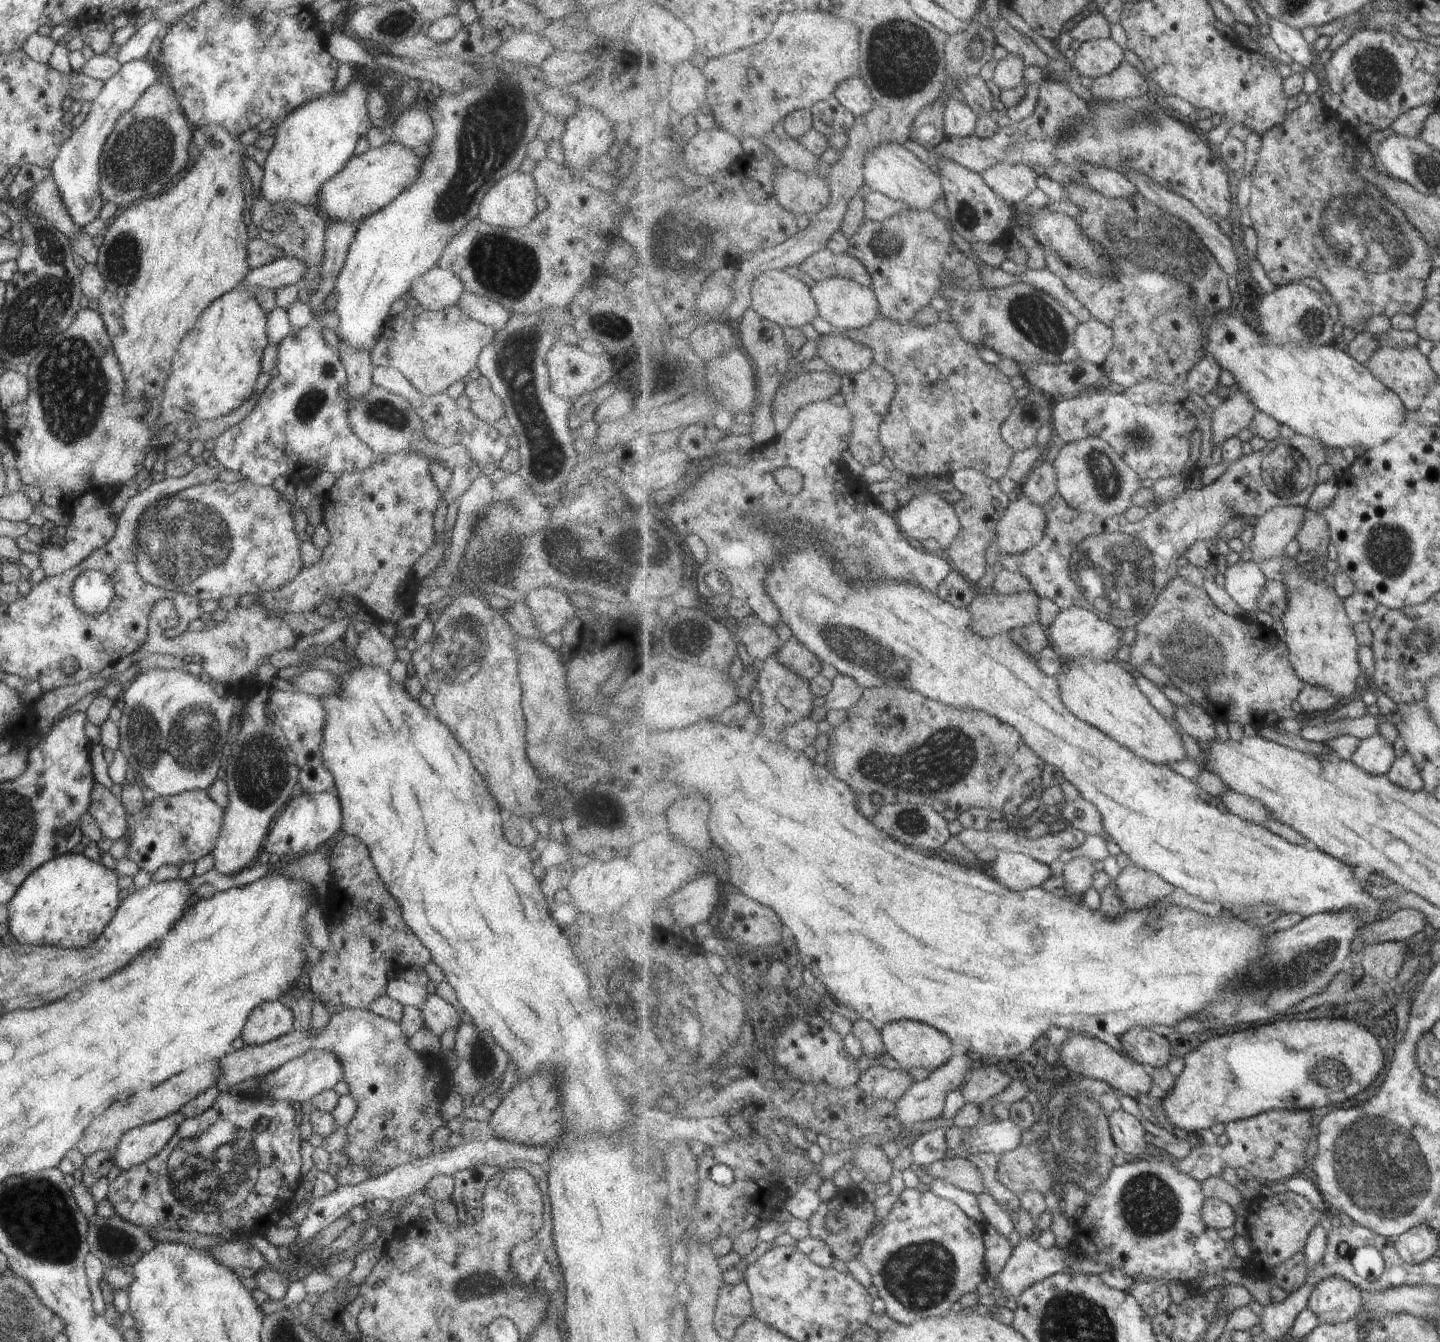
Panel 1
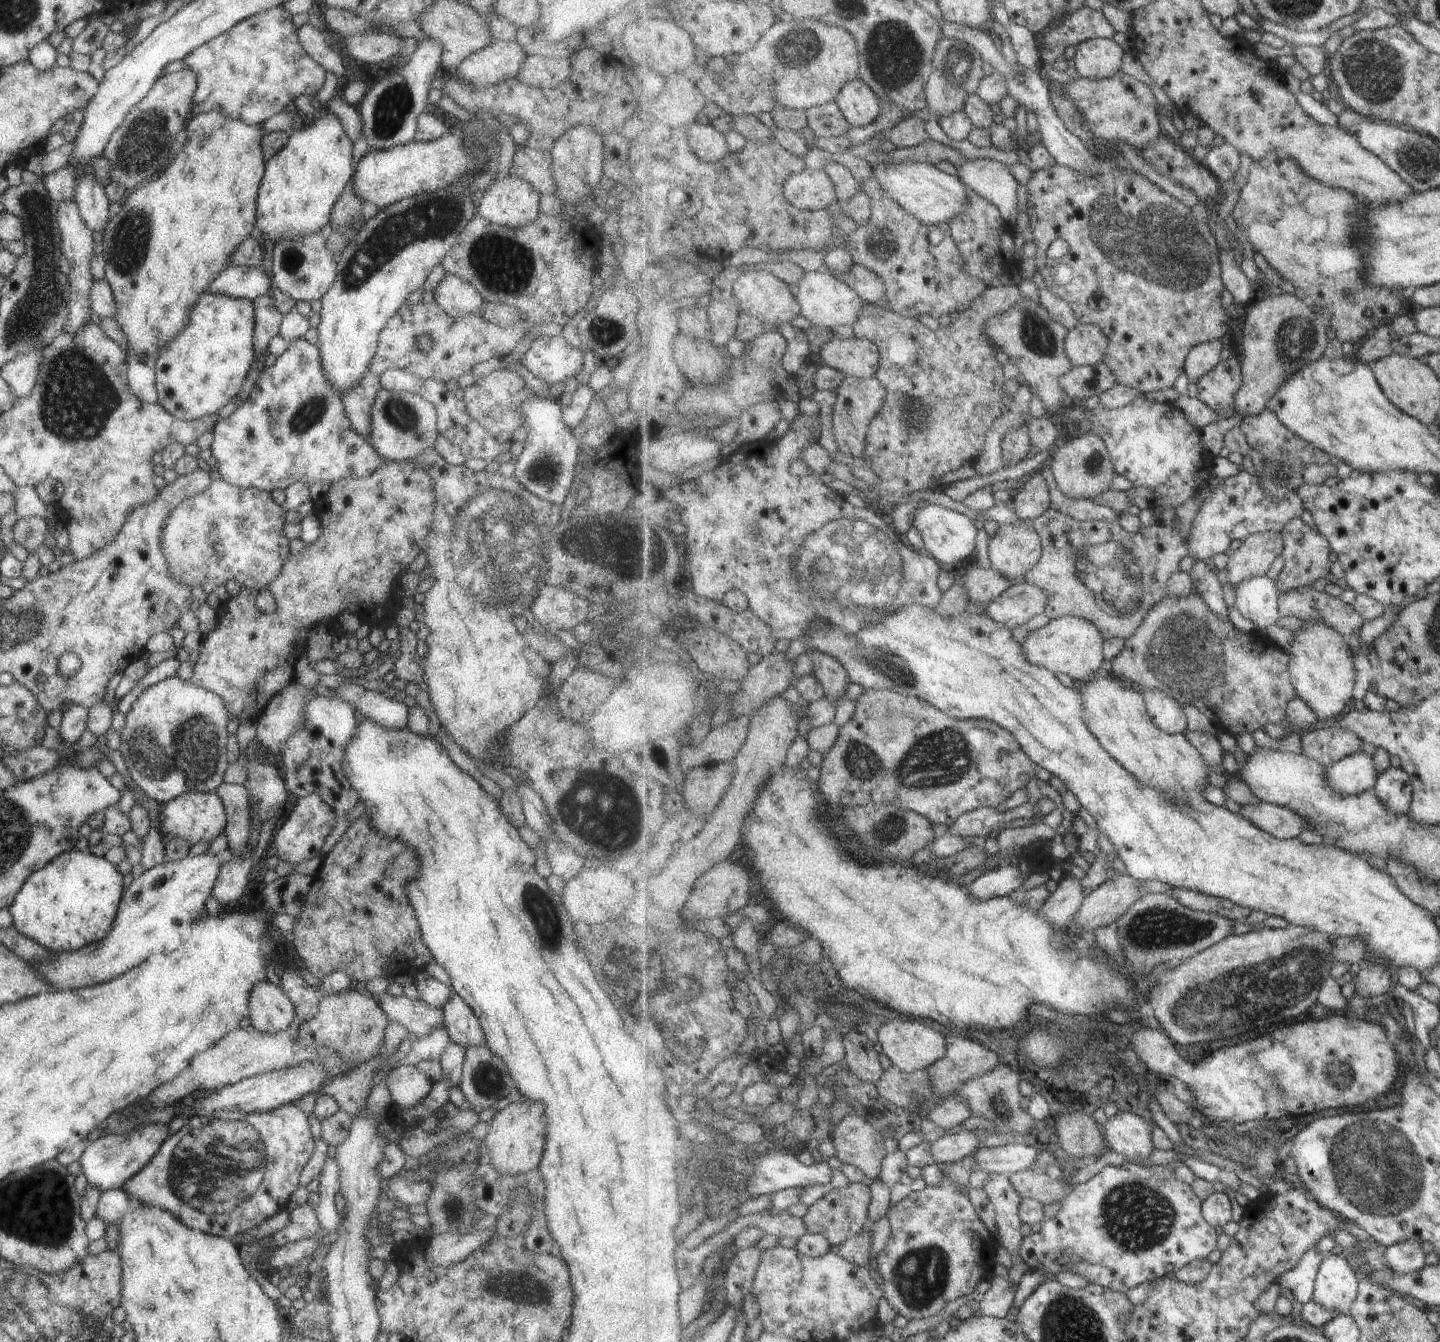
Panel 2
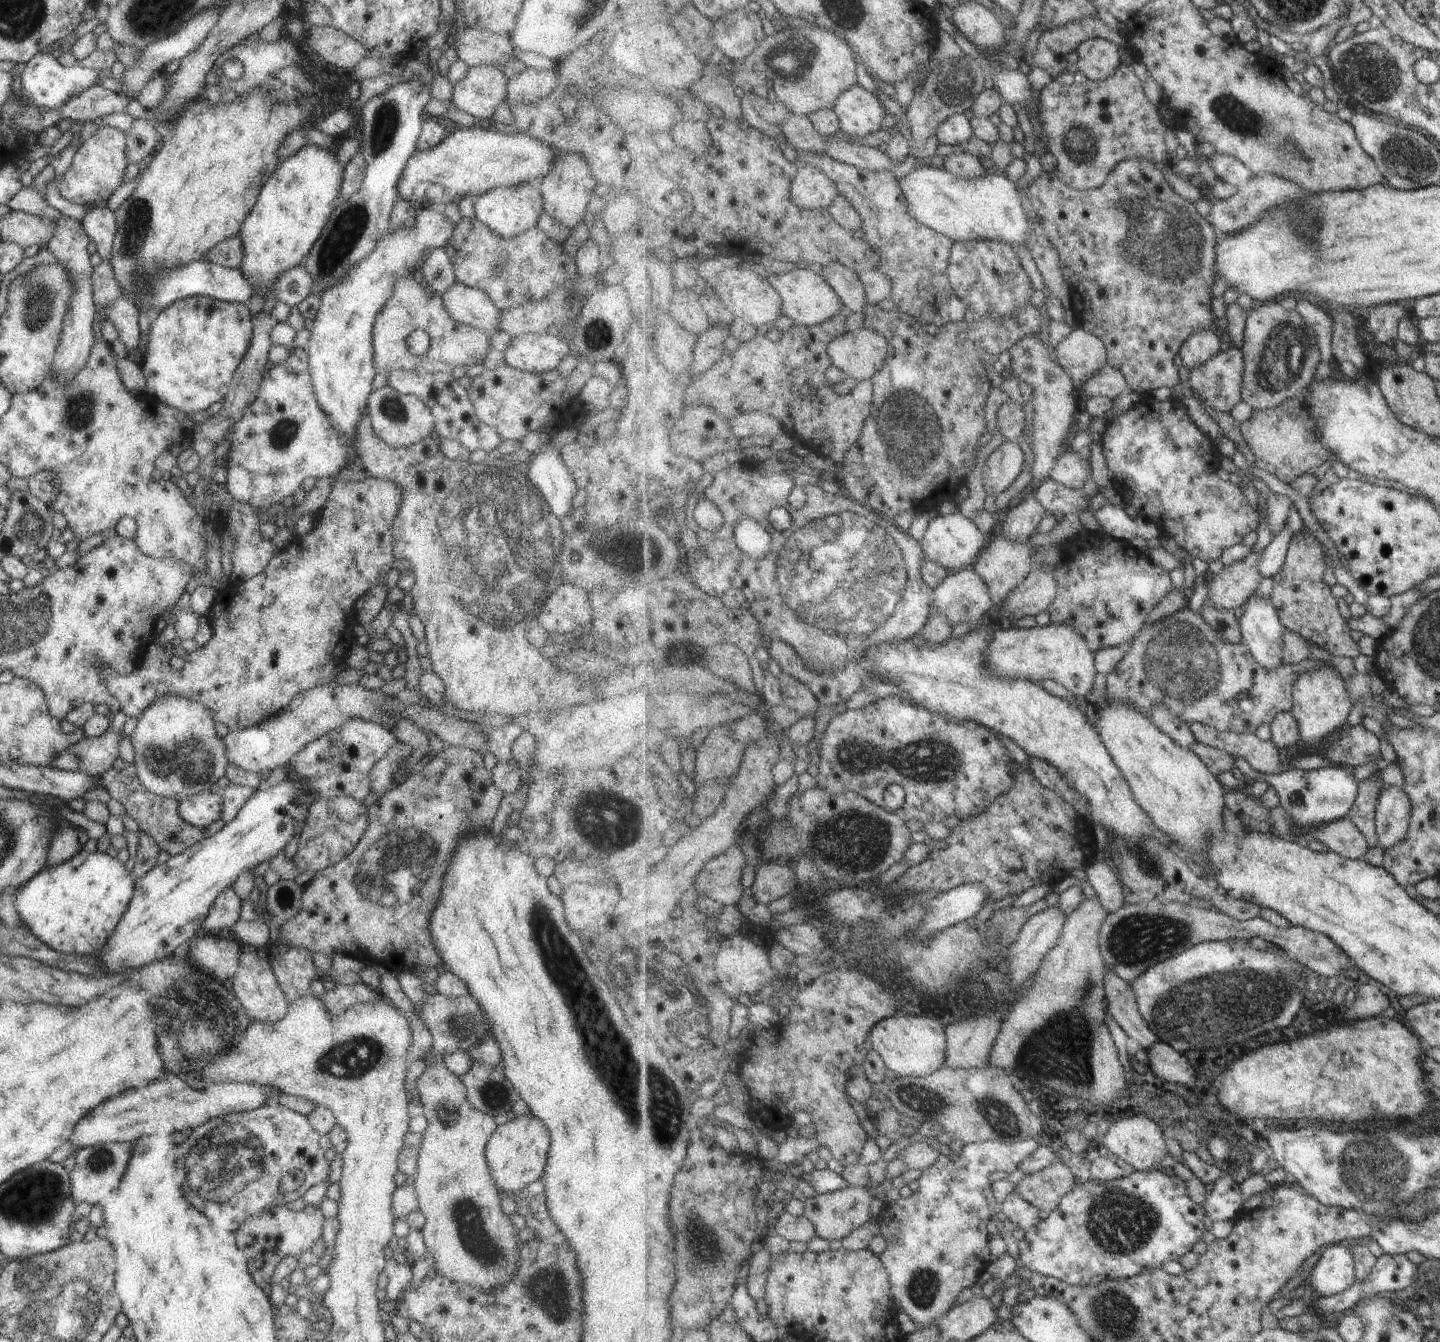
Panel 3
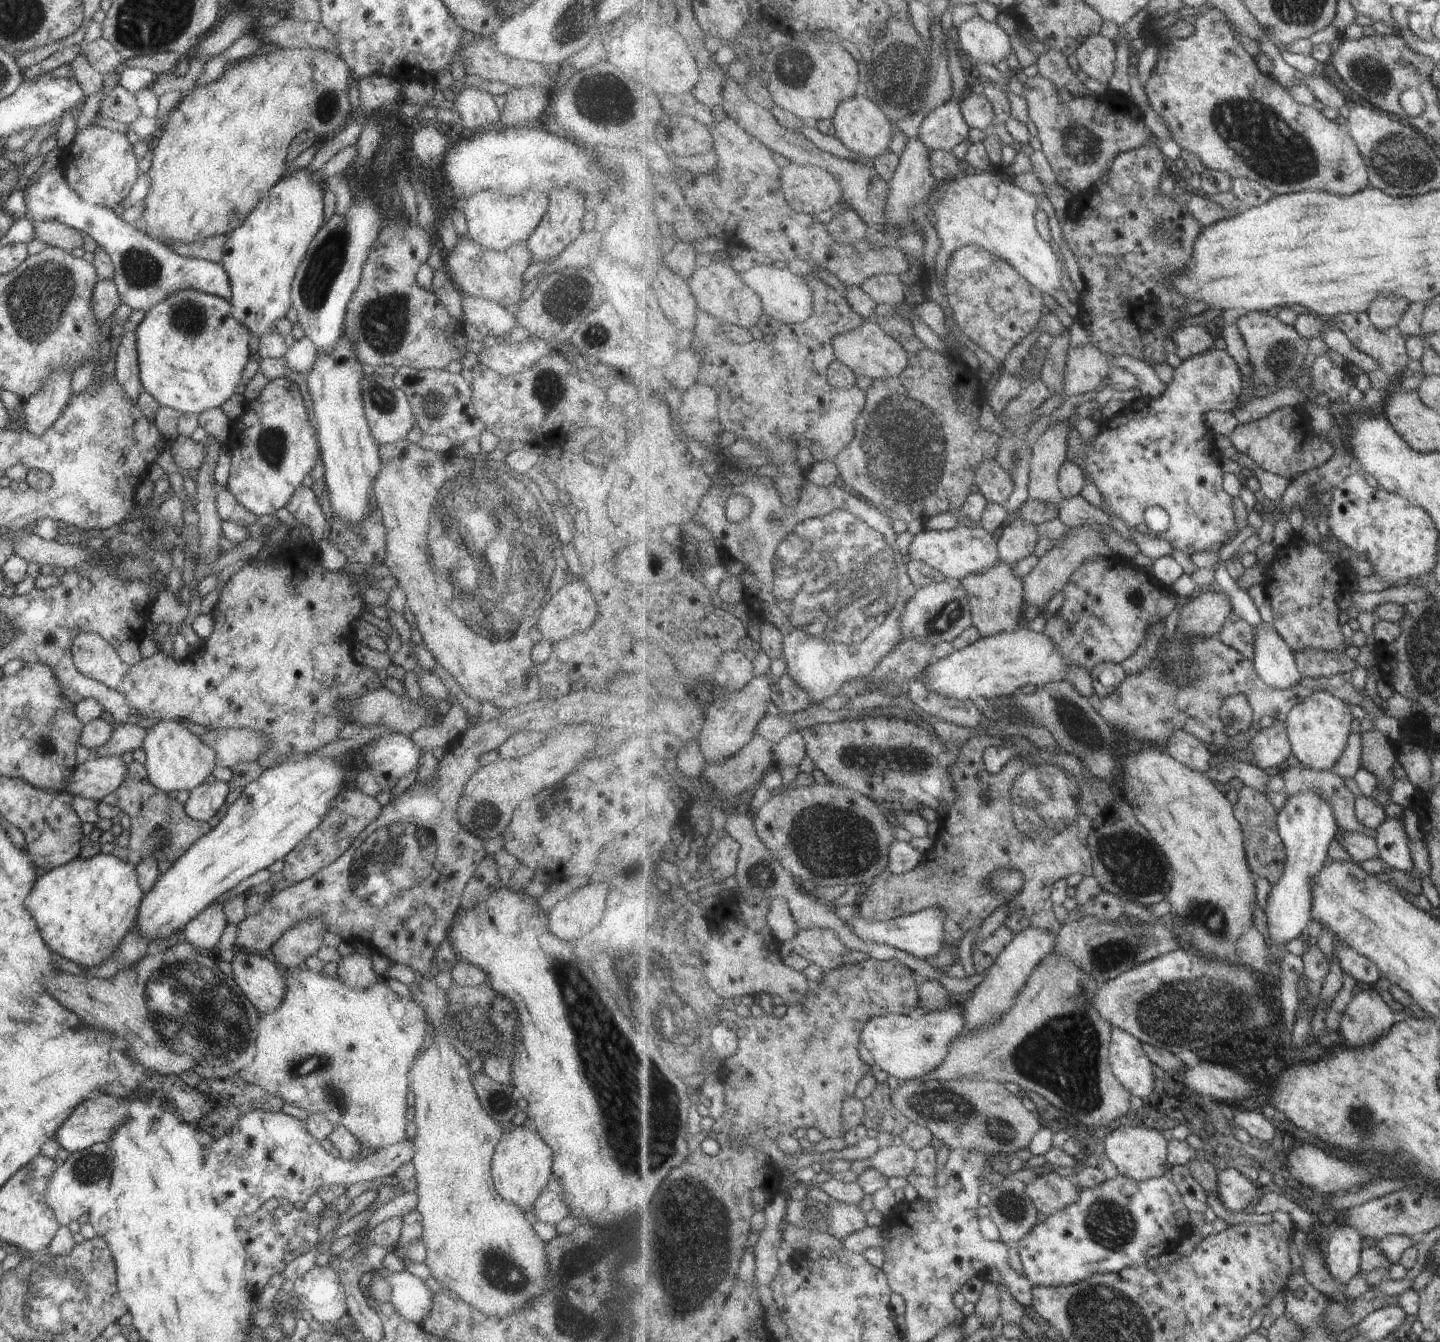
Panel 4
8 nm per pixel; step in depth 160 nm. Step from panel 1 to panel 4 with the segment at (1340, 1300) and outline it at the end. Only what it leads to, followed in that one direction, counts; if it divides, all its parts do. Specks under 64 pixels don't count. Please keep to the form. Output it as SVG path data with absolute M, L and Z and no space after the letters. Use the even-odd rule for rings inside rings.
M1338 1224L1330 1235L1327 1267L1340 1283L1349 1285L1362 1271L1363 1250L1369 1243L1352 1224Z

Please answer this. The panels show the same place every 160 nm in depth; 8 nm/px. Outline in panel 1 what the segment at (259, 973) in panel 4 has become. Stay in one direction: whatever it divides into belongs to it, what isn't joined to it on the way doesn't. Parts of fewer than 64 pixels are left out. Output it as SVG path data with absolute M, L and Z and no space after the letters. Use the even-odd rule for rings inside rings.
M264 1000L251 1011L242 1032L245 1045L271 1042L293 1031L292 1010L278 1000Z

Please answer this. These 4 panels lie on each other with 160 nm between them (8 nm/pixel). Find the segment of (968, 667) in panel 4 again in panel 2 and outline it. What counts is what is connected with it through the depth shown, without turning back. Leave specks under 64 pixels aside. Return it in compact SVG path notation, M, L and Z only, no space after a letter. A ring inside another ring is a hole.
M1063 615L1061 618L1051 620L1049 625L1030 632L1028 640L1022 642L1026 656L1038 668L1048 668L1056 674L1066 674L1072 678L1077 686L1092 682L1096 676L1103 673L1102 664L1106 662L1104 654L1104 634L1101 628L1084 617Z

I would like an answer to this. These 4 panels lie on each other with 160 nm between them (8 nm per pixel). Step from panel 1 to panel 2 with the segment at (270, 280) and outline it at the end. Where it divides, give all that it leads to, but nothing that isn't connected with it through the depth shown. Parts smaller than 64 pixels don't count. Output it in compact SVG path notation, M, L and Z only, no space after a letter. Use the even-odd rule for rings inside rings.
M229 265L216 272L216 278L206 286L206 293L254 301L270 290L270 278L261 267Z

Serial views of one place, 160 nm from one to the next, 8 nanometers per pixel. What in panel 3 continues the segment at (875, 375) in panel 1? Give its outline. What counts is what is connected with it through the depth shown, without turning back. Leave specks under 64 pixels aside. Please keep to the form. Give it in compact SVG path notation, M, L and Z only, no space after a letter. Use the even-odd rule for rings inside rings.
M844 304L840 315L824 324L817 326L795 325L783 334L780 341L774 342L765 334L752 341L740 343L735 352L726 352L725 356L709 372L698 378L696 392L704 394L704 402L716 408L722 416L732 421L742 414L750 412L766 412L782 422L784 430L797 441L800 452L811 452L817 455L830 455L838 462L846 461L846 456L854 444L862 438L864 426L872 415L872 404L875 404L875 388L872 381L862 381L849 394L840 395L828 381L829 369L833 366L829 348L838 338L850 333L848 331L848 316L853 311ZM766 394L772 394L772 408L766 406Z

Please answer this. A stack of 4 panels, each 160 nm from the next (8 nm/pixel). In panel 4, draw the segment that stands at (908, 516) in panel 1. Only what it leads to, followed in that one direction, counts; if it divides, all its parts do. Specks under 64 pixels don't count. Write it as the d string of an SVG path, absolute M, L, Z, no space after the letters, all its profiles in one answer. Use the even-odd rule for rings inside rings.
M956 526L948 530L927 530L922 531L911 547L909 554L914 560L920 560L930 564L932 568L943 573L947 578L956 578L964 580L968 576L976 576L980 572L988 572L990 568L996 568L996 564L1002 562L1000 555L999 537L994 536L984 530L981 526L978 528L966 528L966 526Z

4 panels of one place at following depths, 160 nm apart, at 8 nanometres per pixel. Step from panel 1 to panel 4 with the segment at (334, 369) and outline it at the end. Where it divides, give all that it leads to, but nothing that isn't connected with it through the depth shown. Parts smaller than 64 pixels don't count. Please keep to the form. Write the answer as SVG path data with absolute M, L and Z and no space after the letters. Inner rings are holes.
M277 377L270 380L260 392L260 396L250 403L244 412L234 420L230 438L244 438L240 448L234 448L234 460L230 470L230 477L226 488L241 506L258 518L264 515L274 515L290 502L293 493L302 485L304 478L314 469L316 462L321 459L316 433L308 417L308 410L304 405L299 387L289 377Z

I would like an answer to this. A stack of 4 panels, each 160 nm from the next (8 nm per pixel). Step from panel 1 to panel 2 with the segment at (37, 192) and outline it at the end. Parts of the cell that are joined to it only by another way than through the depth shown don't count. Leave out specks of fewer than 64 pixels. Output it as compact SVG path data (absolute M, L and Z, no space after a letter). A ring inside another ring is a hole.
M71 200L57 204L57 225L60 228L61 242L60 252L70 264L71 271L68 273L68 284L70 284L70 297L68 298L68 318L66 324L62 326L61 332L68 334L78 334L80 328L88 326L94 316L91 310L90 288L95 279L91 272L91 260L93 253L93 232L81 220L78 206Z

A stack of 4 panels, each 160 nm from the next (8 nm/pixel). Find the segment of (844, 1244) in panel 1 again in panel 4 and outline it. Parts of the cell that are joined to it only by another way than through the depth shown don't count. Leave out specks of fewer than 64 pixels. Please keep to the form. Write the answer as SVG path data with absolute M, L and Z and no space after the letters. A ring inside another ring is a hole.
M832 1200L829 1206L831 1208L829 1234L838 1241L844 1242L853 1233L868 1227L867 1213L859 1204L844 1204L844 1202Z

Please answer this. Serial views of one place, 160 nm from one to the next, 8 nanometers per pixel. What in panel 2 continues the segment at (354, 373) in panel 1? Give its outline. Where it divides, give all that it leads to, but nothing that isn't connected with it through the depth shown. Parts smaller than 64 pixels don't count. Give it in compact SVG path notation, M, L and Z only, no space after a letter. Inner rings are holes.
M368 371L364 380L358 382L358 388L344 392L341 396L346 416L352 422L352 428L360 436L364 436L366 442L370 442L370 430L372 430L372 406L382 389L379 376Z

